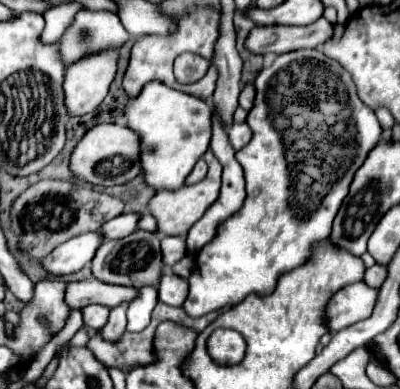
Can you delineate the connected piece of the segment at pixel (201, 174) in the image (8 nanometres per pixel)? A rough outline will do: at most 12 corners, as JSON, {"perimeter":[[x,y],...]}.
{"perimeter":[[204,159],[196,163],[186,185],[200,183],[208,173]]}

